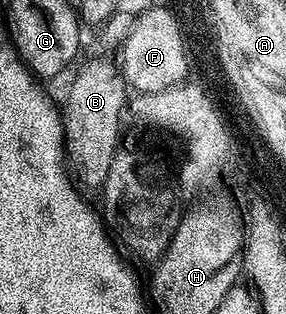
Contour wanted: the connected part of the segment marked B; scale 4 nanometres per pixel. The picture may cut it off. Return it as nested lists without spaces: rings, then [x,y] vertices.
[[[110,61],[85,62],[79,69],[78,76],[70,83],[66,108],[63,106],[60,111],[64,155],[76,179],[78,174],[77,182],[83,188],[101,189],[105,184],[113,154],[120,150],[118,130],[122,127],[122,110],[126,107],[126,97],[128,98],[128,88],[116,74],[115,64],[113,67]]]

